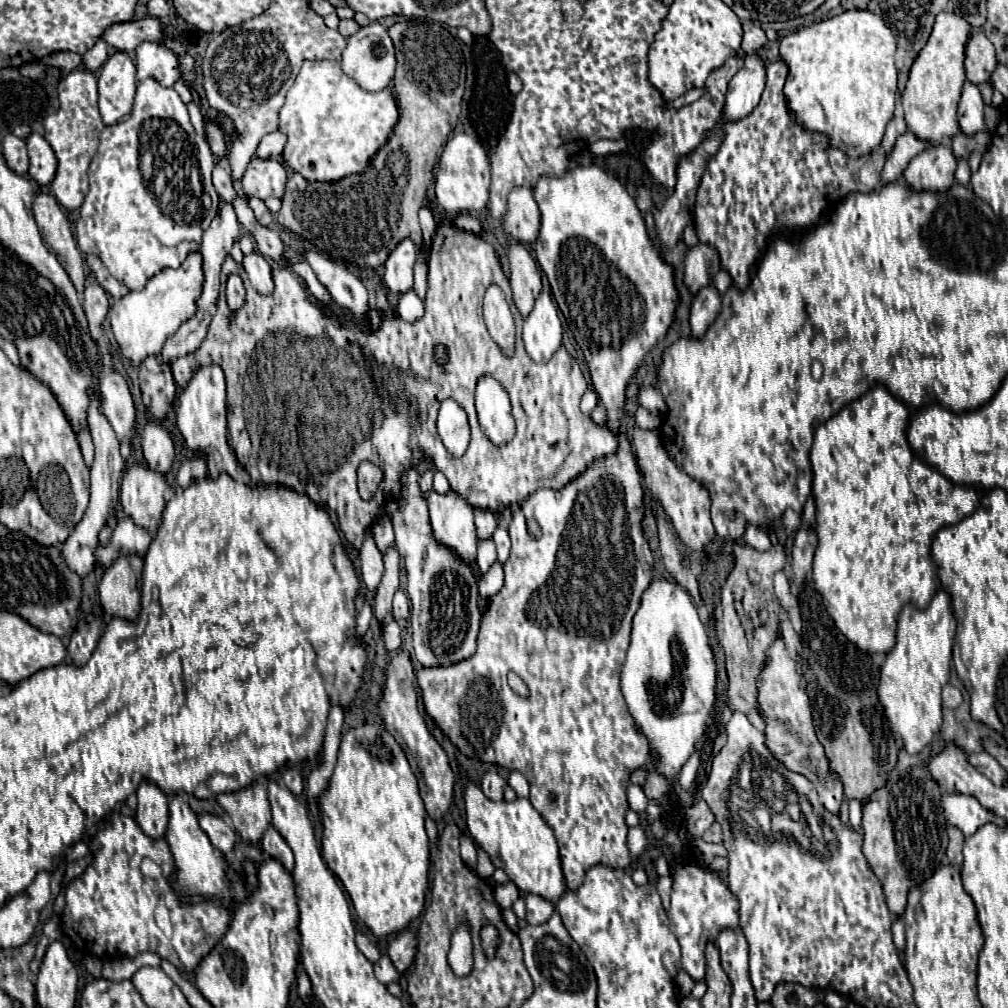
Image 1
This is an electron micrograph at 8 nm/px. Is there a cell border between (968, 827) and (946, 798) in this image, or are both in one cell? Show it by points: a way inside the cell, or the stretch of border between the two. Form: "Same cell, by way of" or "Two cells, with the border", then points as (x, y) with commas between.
Same cell, by way of (960, 813)

